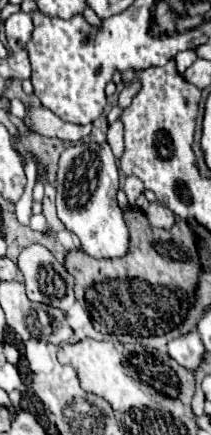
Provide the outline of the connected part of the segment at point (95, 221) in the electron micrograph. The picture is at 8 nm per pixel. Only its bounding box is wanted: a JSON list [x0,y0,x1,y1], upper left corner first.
[57,142,129,258]

